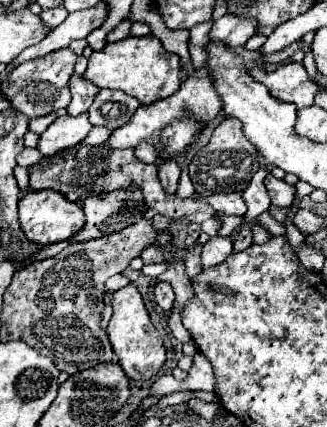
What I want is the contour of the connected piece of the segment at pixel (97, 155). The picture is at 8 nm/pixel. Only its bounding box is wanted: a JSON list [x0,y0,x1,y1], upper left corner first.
[29,146,217,222]

